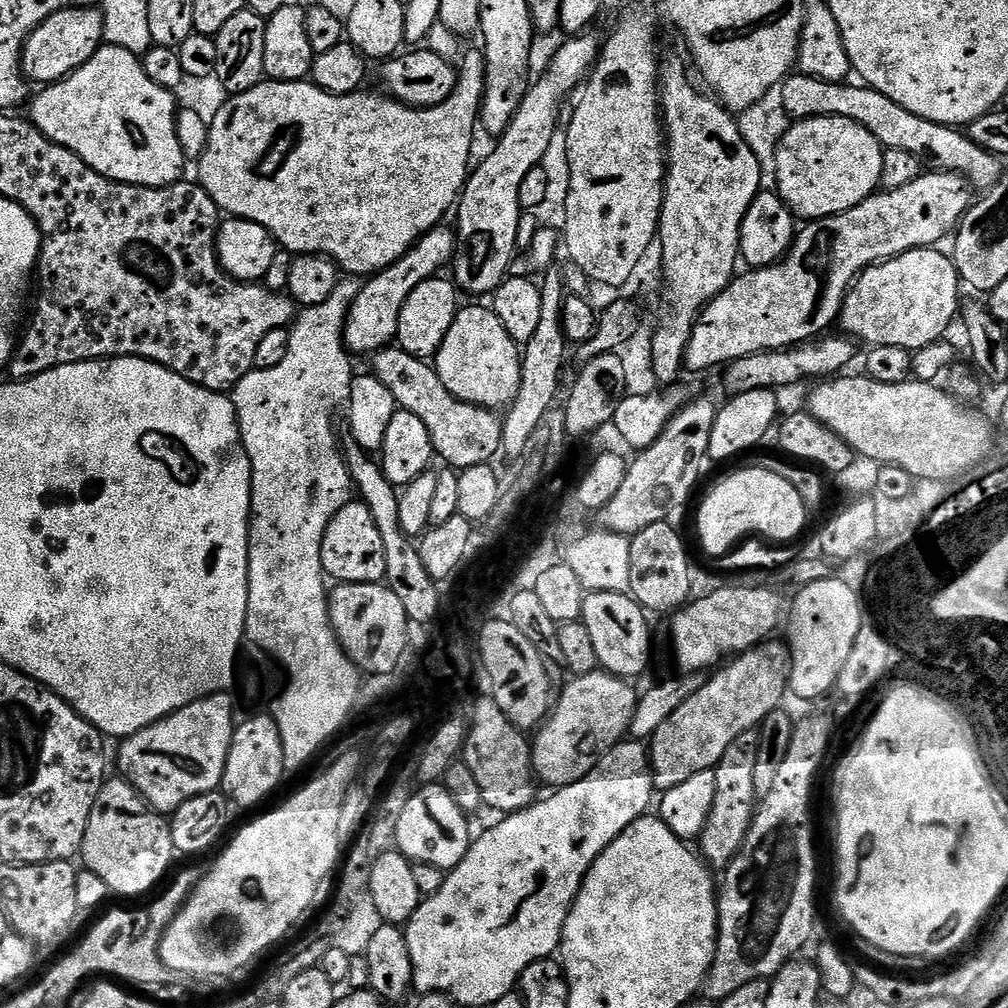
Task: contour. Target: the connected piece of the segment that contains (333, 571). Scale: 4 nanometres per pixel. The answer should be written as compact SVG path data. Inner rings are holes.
M349 502L334 514L322 538L322 566L325 577L342 584L379 584L386 576L382 538L370 510L362 502Z

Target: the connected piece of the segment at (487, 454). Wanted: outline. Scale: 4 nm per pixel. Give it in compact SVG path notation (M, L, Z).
M389 346L387 348L380 349L379 352L375 353L371 357L372 360L372 368L370 368L371 375L377 376L382 382L382 386L386 386L386 390L390 390L390 394L394 394L394 398L396 399L396 407L397 409L403 410L405 412L409 412L410 414L416 415L418 418L422 418L422 423L426 425L426 430L430 434L430 442L432 443L432 451L435 453L437 457L440 456L445 460L447 467L452 470L463 470L465 468L469 468L470 466L478 466L479 464L487 464L493 458L492 455L497 455L500 452L500 439L502 438L502 420L499 415L491 408L480 408L476 404L467 404L465 400L457 400L454 394L450 394L450 390L446 390L446 386L443 382L438 378L438 374L436 373L435 367L428 360L419 360L416 356L411 356L410 353L405 352L403 348L399 346Z

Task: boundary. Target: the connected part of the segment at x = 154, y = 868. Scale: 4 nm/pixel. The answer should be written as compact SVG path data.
M123 778L105 779L98 798L94 798L94 810L90 810L90 822L86 822L86 838L80 847L83 867L98 874L106 882L109 893L120 896L140 896L148 892L168 872L172 864L174 849L172 847L172 830L169 821L145 802L136 787Z

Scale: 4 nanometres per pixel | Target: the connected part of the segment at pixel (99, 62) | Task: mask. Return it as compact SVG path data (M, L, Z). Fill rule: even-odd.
M102 46L78 70L64 80L49 84L30 100L30 119L38 131L54 143L68 148L98 174L120 184L137 184L143 188L161 188L177 183L186 167L182 146L178 146L176 114L178 103L171 91L150 82L141 57L126 49Z

